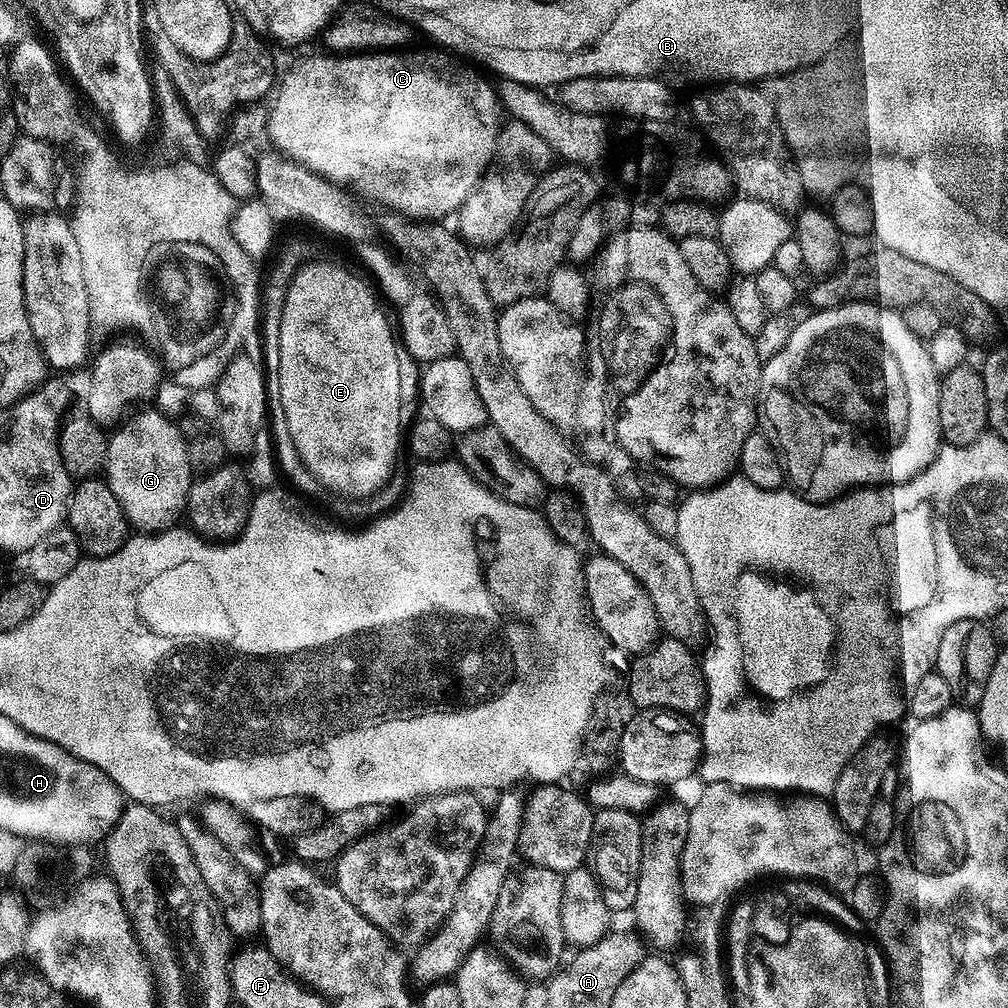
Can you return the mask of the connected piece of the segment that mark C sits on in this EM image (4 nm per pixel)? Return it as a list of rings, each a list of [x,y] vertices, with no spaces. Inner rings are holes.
[[[377,50],[363,54],[327,54],[316,56],[305,64],[300,64],[284,80],[280,93],[276,96],[276,105],[272,104],[269,114],[269,137],[275,151],[283,154],[295,164],[308,169],[323,180],[339,184],[351,190],[365,201],[373,200],[381,204],[384,210],[398,216],[407,216],[409,220],[421,222],[440,222],[451,214],[459,213],[481,176],[488,170],[492,157],[496,154],[496,143],[502,127],[502,109],[497,89],[492,88],[476,72],[447,60],[444,56],[435,56],[432,52],[408,52],[409,50]]]

